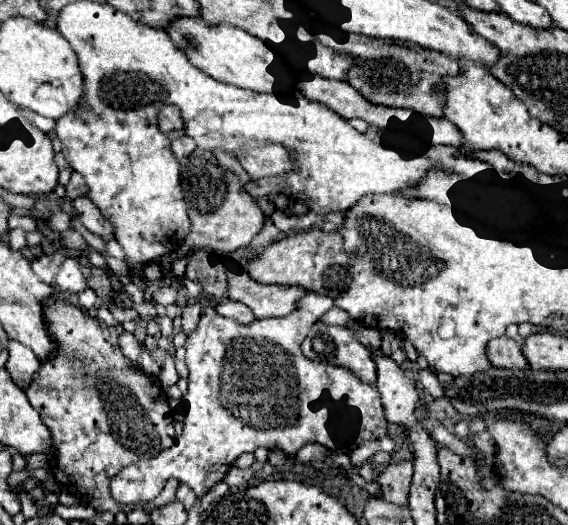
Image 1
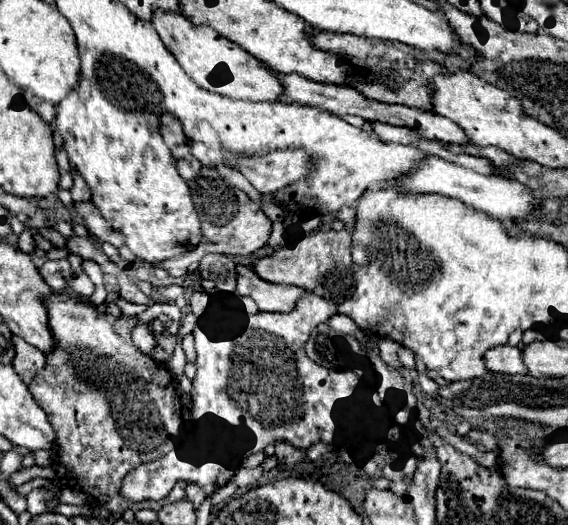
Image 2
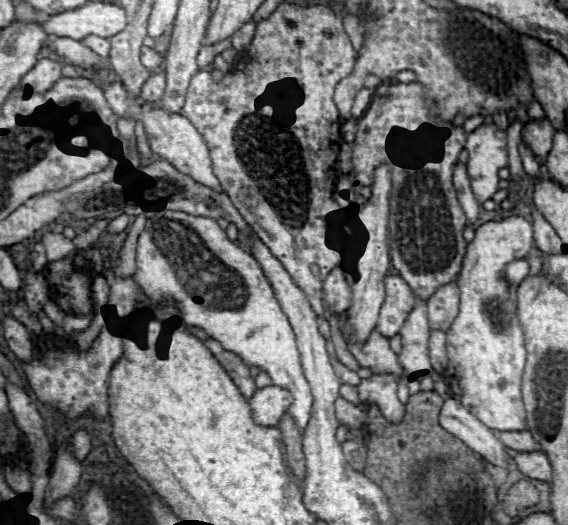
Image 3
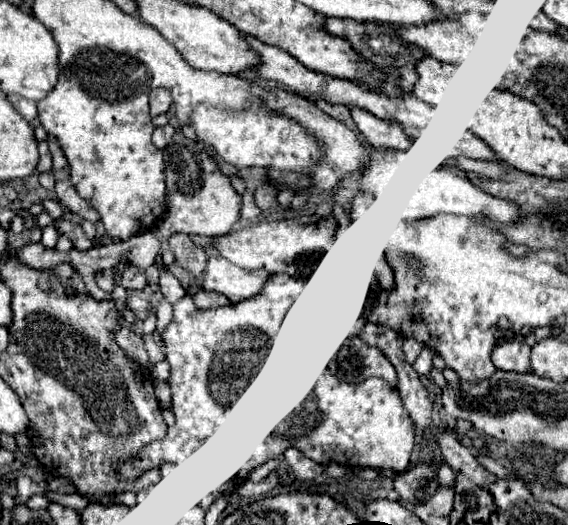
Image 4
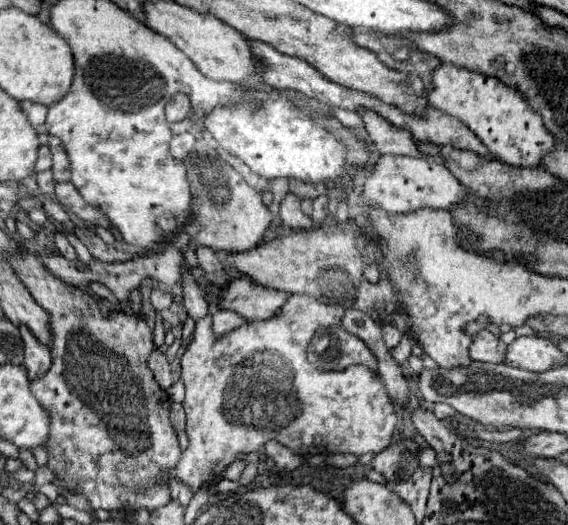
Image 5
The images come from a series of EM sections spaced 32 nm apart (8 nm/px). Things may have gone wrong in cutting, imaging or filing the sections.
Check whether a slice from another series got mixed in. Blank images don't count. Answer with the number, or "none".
3

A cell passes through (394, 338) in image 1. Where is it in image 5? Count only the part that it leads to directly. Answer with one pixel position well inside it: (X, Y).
(392, 335)

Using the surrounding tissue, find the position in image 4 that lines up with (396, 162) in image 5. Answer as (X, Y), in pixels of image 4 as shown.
(387, 156)

